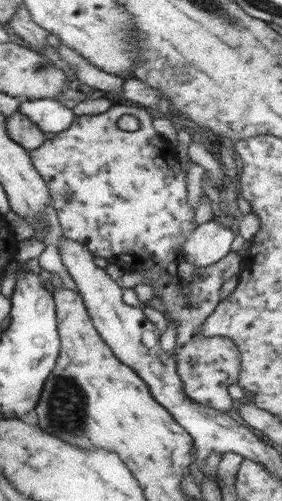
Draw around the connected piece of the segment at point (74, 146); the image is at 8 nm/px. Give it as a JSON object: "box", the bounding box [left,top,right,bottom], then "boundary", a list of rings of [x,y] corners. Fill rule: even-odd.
{"box":[30,103,243,414],"boundary":[[[115,103],[107,111],[97,115],[76,116],[67,131],[56,133],[52,139],[46,139],[41,147],[31,149],[30,158],[46,181],[65,238],[86,246],[96,257],[121,258],[123,265],[127,261],[132,269],[137,269],[145,273],[145,277],[152,279],[155,295],[165,307],[165,312],[162,313],[168,320],[168,325],[179,324],[173,351],[175,350],[177,371],[183,382],[184,392],[197,403],[233,414],[233,401],[227,387],[238,383],[240,357],[237,346],[230,337],[203,336],[202,323],[221,301],[220,289],[223,283],[240,273],[243,257],[232,251],[207,267],[199,267],[186,260],[182,245],[197,227],[195,211],[187,202],[186,175],[181,172],[175,159],[165,159],[162,156],[166,151],[165,145],[173,143],[155,132],[152,121],[152,114],[147,109]],[[122,115],[135,115],[139,121],[139,130],[133,133],[121,131],[117,122]]]}

